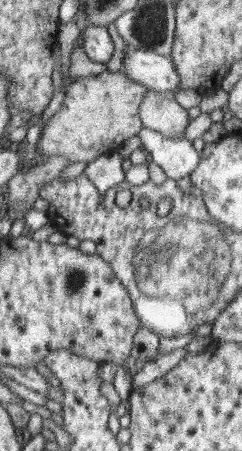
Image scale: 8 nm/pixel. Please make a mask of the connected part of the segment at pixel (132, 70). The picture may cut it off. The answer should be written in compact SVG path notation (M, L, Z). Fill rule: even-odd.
M126 49L121 68L124 76L132 79L136 85L142 84L150 90L173 94L180 87L180 77L170 55L159 55L151 50Z

